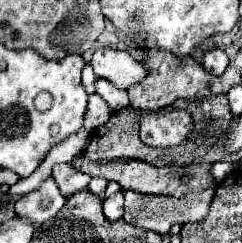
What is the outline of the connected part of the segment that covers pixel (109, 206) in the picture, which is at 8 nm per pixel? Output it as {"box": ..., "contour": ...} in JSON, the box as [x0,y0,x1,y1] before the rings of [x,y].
{"box":[104,192,124,222],"contour":[[[124,192],[112,194],[110,198],[104,200],[104,214],[110,222],[122,218],[122,208],[124,208]]]}

